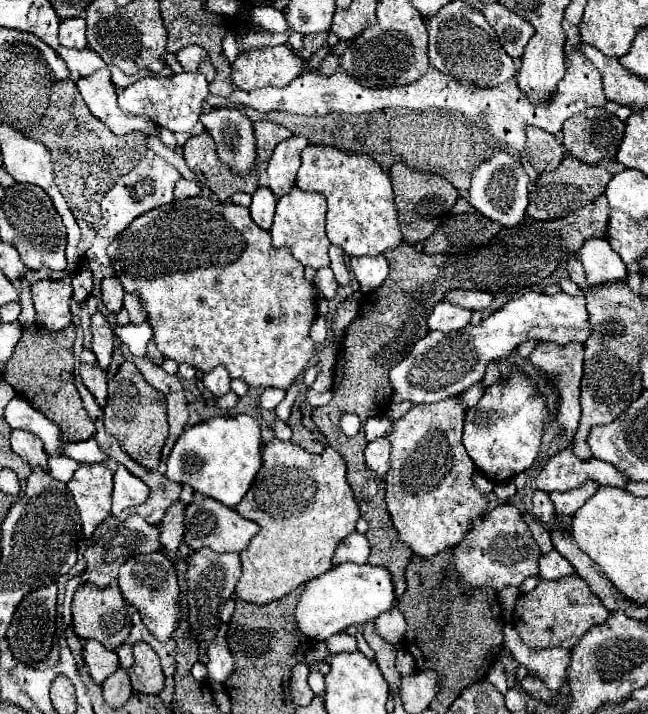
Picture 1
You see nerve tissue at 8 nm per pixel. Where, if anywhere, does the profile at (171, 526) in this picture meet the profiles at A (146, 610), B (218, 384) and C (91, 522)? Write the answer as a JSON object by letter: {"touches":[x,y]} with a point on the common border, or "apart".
{"A":{"touches":[167,556]},"B":"apart","C":"apart"}

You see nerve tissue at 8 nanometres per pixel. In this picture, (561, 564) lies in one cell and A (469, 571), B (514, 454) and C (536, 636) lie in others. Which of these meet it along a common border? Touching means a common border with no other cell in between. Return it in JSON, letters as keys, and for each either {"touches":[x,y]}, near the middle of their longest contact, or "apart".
{"A":{"touches":[537,564]},"B":"apart","C":{"touches":[557,578]}}

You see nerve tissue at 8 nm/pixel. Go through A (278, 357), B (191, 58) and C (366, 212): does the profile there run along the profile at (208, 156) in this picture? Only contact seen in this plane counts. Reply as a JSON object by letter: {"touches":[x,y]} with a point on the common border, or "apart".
{"A":{"touches":[220,200]},"B":"apart","C":"apart"}

